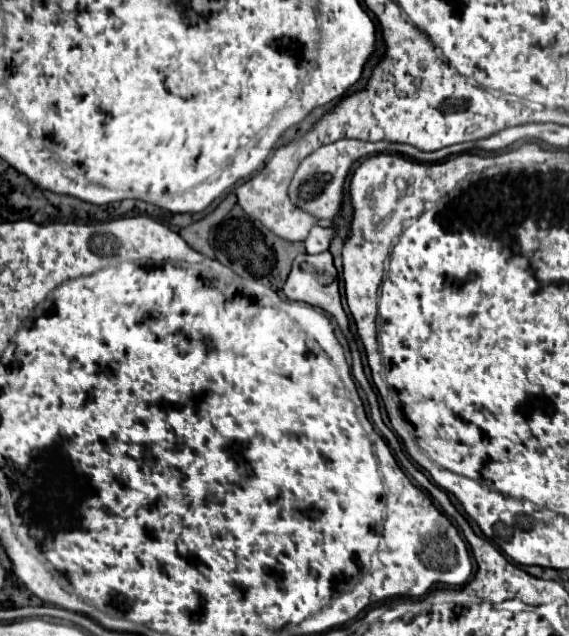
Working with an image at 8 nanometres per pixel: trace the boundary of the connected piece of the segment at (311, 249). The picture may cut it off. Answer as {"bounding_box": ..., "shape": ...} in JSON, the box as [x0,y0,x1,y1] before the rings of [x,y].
{"bounding_box":[304,225,334,253],"shape":[[[314,225],[314,227],[310,229],[310,233],[308,233],[308,237],[304,239],[306,253],[322,253],[322,251],[328,251],[332,235],[334,235],[334,227],[324,229],[324,227],[320,227],[320,225]]]}

